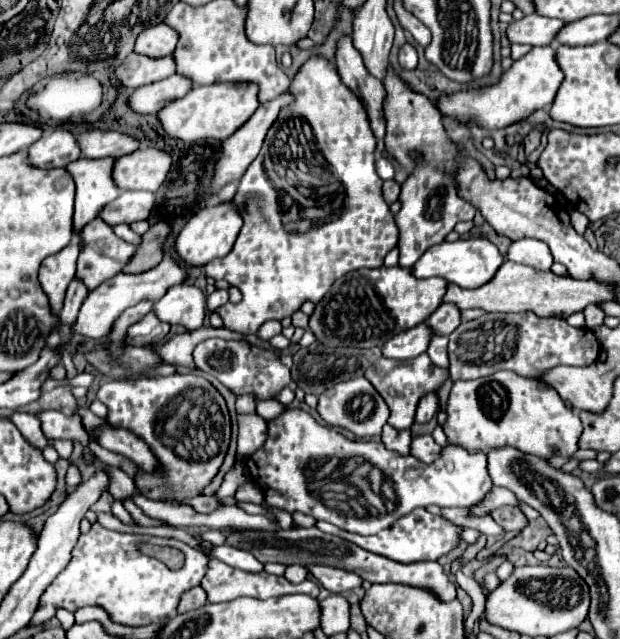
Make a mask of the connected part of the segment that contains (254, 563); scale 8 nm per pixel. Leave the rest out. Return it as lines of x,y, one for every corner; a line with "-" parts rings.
216,546
214,552
212,552
212,558
218,558
234,568
242,568
246,572
260,572
264,566
262,562
258,562
250,552
246,550
240,550
240,548
234,548
234,546

